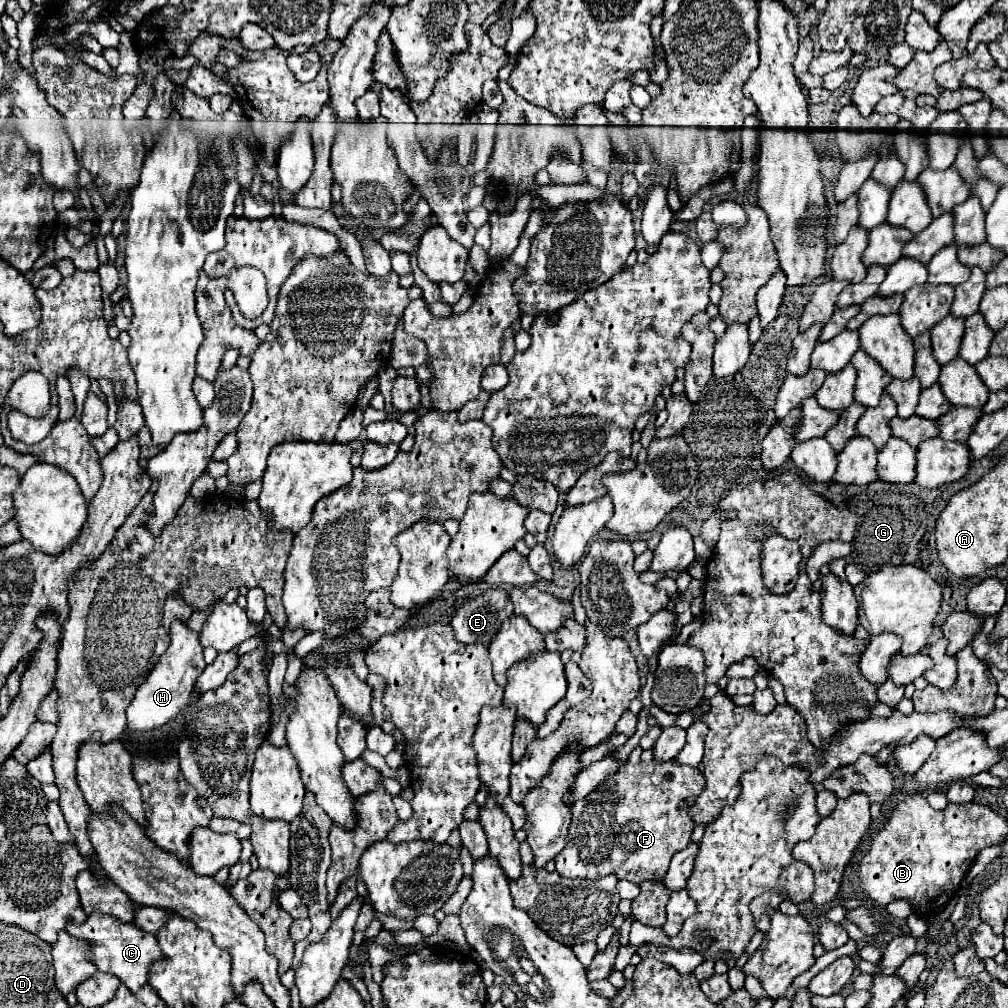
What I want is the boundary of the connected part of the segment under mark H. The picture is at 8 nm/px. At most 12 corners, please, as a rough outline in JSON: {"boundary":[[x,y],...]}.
{"boundary":[[170,628],[170,646],[130,702],[128,730],[172,720],[204,672],[198,632]]}

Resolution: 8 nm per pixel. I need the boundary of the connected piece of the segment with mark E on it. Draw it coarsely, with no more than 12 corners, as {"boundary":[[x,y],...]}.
{"boundary":[[506,590],[466,602],[450,626],[458,642],[488,646],[512,616]]}

